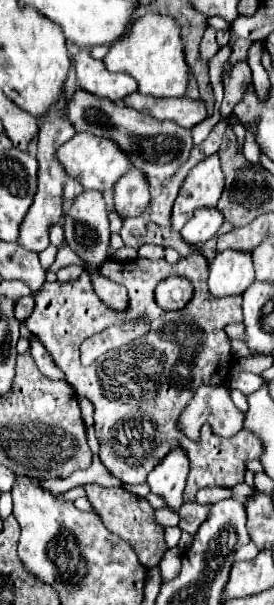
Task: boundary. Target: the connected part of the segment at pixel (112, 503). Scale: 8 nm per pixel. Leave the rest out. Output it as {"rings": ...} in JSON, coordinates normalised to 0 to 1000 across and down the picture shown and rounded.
{"rings":[[[314,802],[314,818],[336,831],[336,838],[350,841],[350,848],[365,851],[372,864],[423,881],[431,888],[445,888],[460,898],[474,898],[511,924],[511,931],[526,937],[569,937],[584,931],[584,924],[599,921],[613,901],[599,894],[599,871],[569,868],[562,858],[562,841],[540,828],[518,821],[496,821],[482,815],[467,815],[453,805],[365,805],[365,802]]]}

